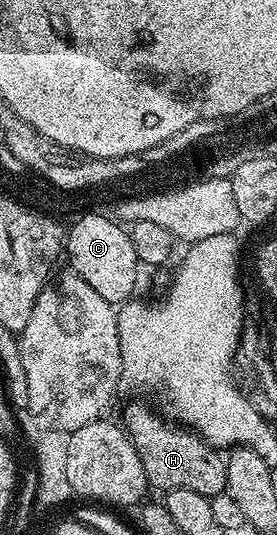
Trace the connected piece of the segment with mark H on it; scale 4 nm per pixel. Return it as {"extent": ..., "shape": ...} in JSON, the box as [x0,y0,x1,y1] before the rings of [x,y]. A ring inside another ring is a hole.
{"extent":[120,399,226,497],"shape":[[[134,399],[138,401],[134,401],[130,406],[127,407],[126,410],[123,411],[122,417],[120,416],[121,424],[124,426],[127,433],[130,435],[130,442],[134,444],[136,447],[136,455],[140,455],[140,463],[144,463],[144,475],[146,476],[146,484],[149,486],[151,490],[154,489],[162,489],[161,492],[163,494],[171,493],[172,491],[176,491],[177,489],[183,489],[184,491],[196,491],[196,495],[204,495],[205,497],[215,497],[216,495],[220,495],[221,493],[226,492],[226,457],[223,456],[221,452],[215,446],[208,444],[208,442],[202,440],[201,437],[198,436],[197,433],[194,432],[193,429],[189,427],[183,427],[181,424],[175,423],[173,420],[167,419],[165,416],[153,413],[152,410],[149,409],[148,406],[145,405],[145,400],[142,399]]]}

